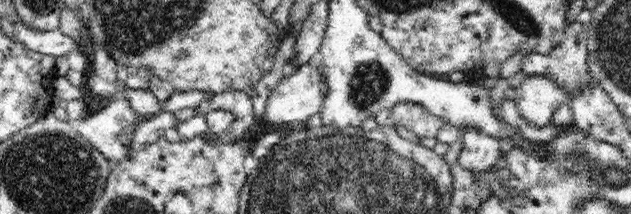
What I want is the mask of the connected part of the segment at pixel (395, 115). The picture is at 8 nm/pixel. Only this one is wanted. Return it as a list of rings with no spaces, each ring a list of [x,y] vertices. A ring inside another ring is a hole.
[[[401,102],[390,107],[389,123],[405,127],[407,131],[421,137],[436,137],[443,121],[435,118],[421,104]]]

